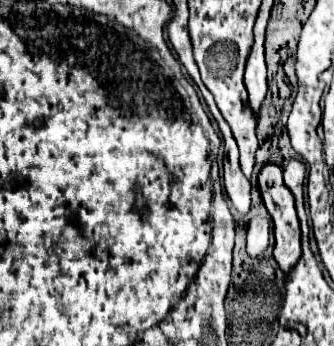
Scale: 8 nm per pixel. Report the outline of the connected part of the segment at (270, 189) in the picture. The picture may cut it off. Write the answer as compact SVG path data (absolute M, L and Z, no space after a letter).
M266 164L258 174L258 188L260 188L260 194L262 194L262 202L264 202L268 214L274 222L274 236L276 236L274 258L280 264L280 268L284 272L288 272L298 262L298 256L302 254L302 250L300 250L300 222L298 222L298 216L296 216L294 196L282 180L282 168L276 166L276 164Z

